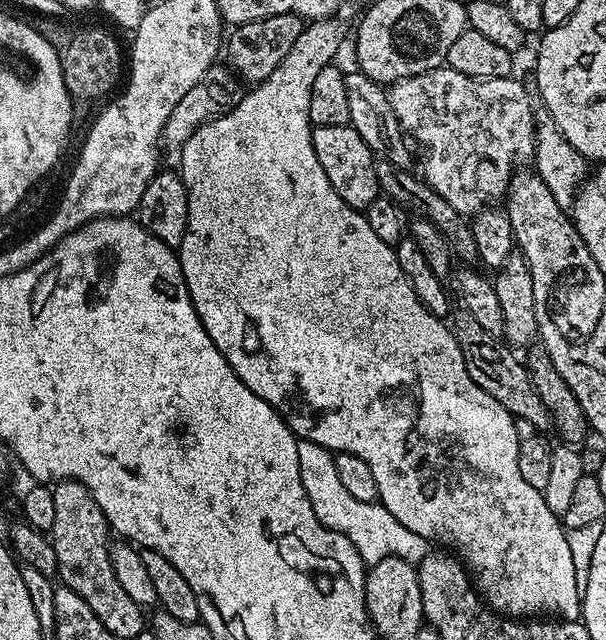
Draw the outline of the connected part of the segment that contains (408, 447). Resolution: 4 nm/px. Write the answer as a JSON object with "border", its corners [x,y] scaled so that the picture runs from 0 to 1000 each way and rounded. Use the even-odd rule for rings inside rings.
{"border":[[[546,25],[500,39],[488,69],[482,69],[482,81],[469,88],[464,100],[434,128],[408,139],[413,142],[401,145],[373,178],[348,184],[323,200],[323,206],[317,206],[317,213],[310,213],[300,227],[297,270],[310,306],[310,350],[290,395],[300,409],[314,467],[343,525],[350,525],[350,538],[363,544],[370,563],[376,563],[389,588],[396,588],[396,594],[403,594],[403,600],[409,600],[409,606],[416,606],[429,625],[449,631],[485,683],[500,691],[528,694],[551,709],[579,709],[601,719],[601,725],[614,731],[630,789],[647,800],[647,806],[653,806],[653,813],[660,813],[660,819],[667,819],[667,825],[673,825],[673,831],[686,831],[686,838],[710,850],[724,847],[729,852],[724,855],[754,867],[787,927],[815,958],[850,969],[906,963],[929,972],[952,972],[960,958],[960,936],[950,919],[950,892],[942,858],[937,856],[936,830],[922,805],[904,794],[894,767],[878,763],[878,756],[868,755],[865,744],[858,744],[858,725],[851,725],[856,684],[850,652],[779,594],[748,514],[738,505],[734,509],[724,492],[710,489],[700,475],[693,475],[686,456],[680,456],[680,444],[667,419],[660,419],[652,386],[634,380],[614,363],[599,330],[583,328],[573,316],[561,313],[561,300],[548,294],[548,281],[541,281],[528,250],[521,250],[521,231],[515,231],[512,211],[515,131],[531,108],[553,95],[551,83],[564,72],[564,41],[558,31]]]}

